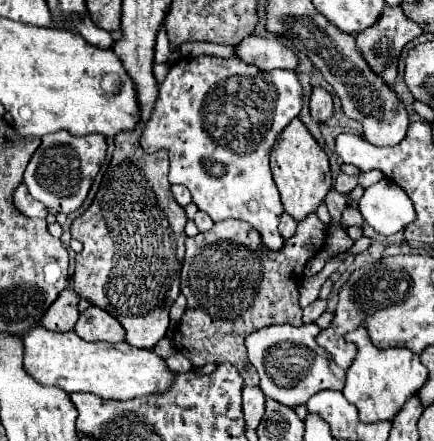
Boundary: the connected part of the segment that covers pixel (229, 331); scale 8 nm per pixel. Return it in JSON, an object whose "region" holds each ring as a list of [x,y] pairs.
{"region":[[[313,212],[305,220],[299,222],[295,236],[289,238],[285,242],[285,248],[279,252],[267,250],[261,244],[261,238],[255,234],[255,230],[251,230],[251,226],[247,226],[247,222],[239,222],[239,220],[217,222],[211,230],[199,232],[197,236],[187,238],[187,254],[185,254],[183,268],[181,268],[181,294],[187,298],[187,310],[185,310],[181,324],[177,326],[175,336],[173,336],[175,348],[193,366],[205,366],[211,362],[215,362],[215,364],[229,362],[243,376],[245,384],[257,384],[259,376],[247,358],[247,350],[245,350],[243,342],[251,332],[271,326],[271,324],[285,324],[285,322],[291,326],[303,324],[297,282],[303,276],[305,264],[325,244],[325,234],[327,234],[327,226]]]}

